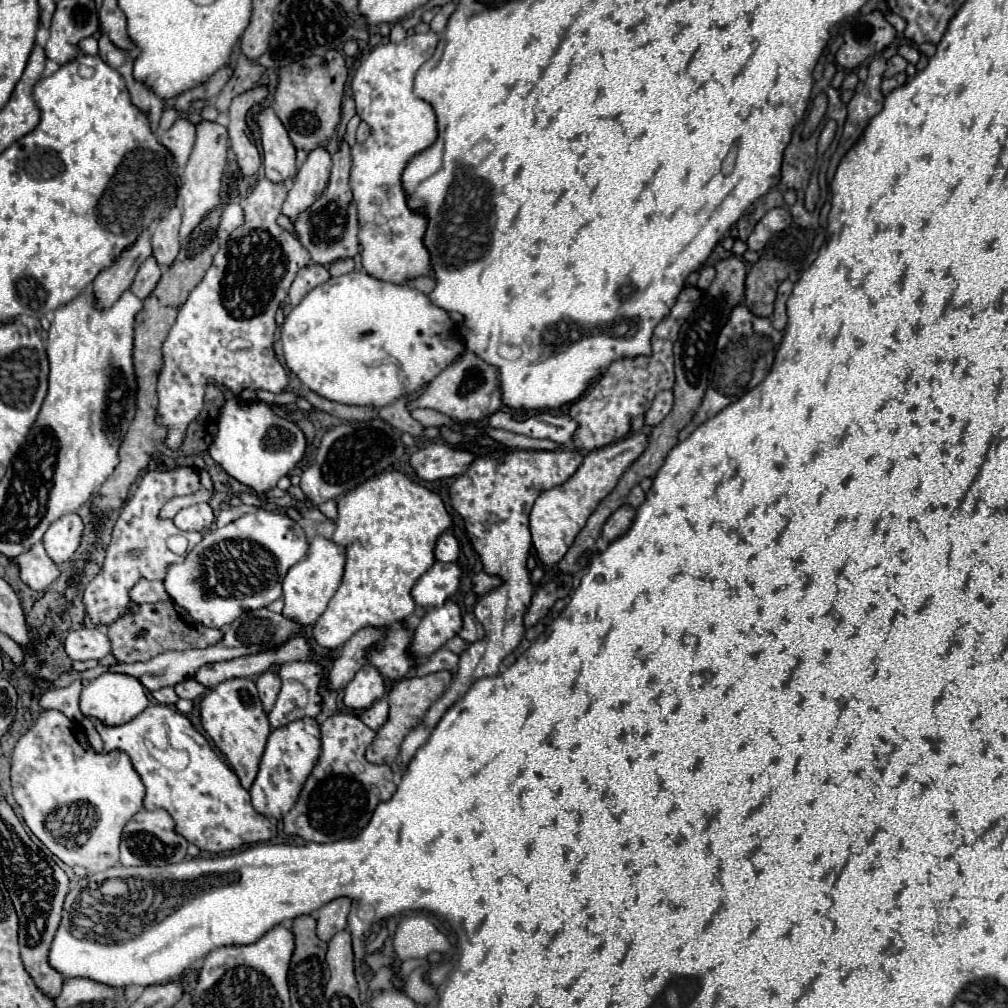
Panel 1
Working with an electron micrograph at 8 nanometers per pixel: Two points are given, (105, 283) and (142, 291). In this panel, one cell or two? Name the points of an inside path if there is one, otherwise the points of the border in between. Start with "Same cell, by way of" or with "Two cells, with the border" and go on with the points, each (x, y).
Two cells, with the border (130, 289), (131, 285), (133, 284), (135, 275), (137, 274), (138, 268), (145, 262), (145, 259), (148, 259), (152, 254)

